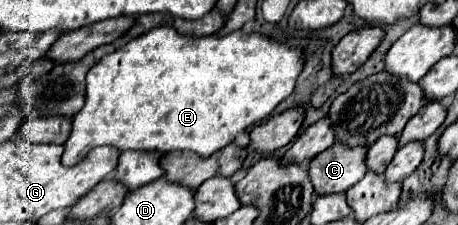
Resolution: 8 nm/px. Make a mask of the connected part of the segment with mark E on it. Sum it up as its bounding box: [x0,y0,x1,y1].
[63,26,305,166]

